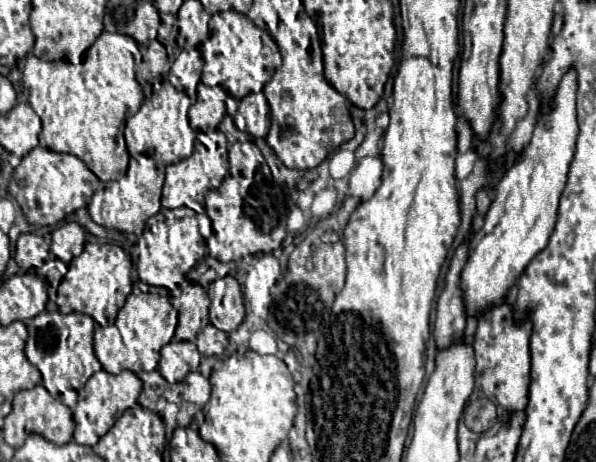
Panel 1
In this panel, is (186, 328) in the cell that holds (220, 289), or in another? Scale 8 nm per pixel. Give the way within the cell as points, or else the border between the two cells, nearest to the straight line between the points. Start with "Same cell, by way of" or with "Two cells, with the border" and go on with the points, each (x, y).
Two cells, with the border (206, 287), (206, 292), (208, 293), (211, 301), (211, 305), (209, 305), (210, 324)

